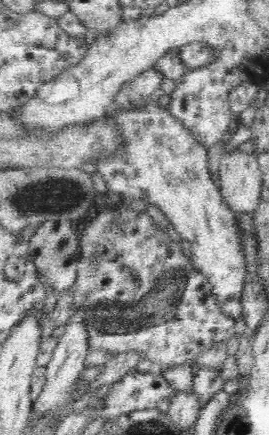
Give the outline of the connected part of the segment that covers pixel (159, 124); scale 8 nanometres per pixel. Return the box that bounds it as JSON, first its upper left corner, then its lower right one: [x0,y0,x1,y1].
[95,100,247,322]

